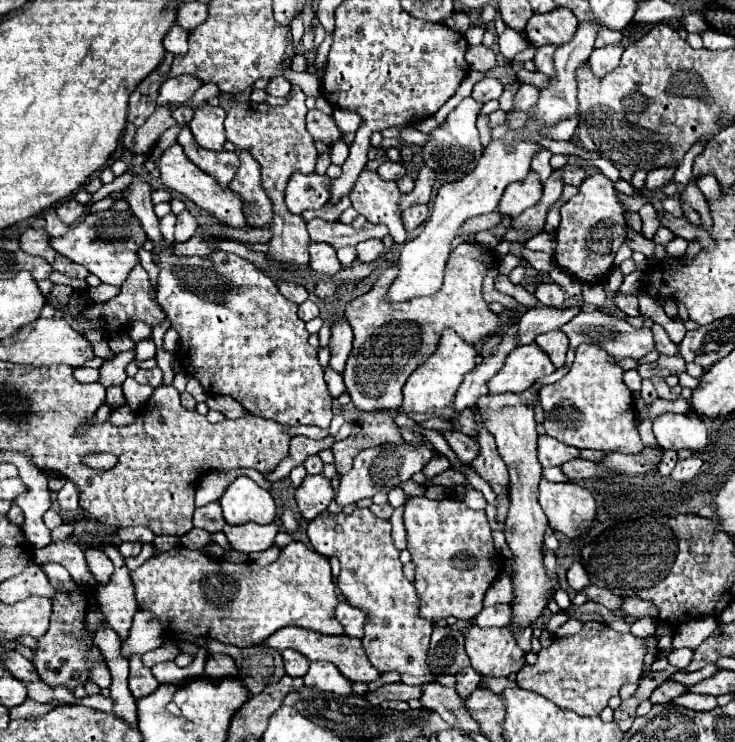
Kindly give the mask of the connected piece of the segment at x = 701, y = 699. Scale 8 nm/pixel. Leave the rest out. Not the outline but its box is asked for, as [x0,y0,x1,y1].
[675,693,717,711]

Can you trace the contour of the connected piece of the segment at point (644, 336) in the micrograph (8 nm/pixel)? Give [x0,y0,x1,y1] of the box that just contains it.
[561,311,653,359]

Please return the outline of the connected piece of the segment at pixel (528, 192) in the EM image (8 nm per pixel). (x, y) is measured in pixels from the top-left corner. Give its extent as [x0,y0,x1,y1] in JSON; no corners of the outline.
[499,171,541,217]

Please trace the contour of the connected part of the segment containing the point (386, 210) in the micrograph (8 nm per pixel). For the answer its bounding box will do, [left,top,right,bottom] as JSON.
[349,169,407,245]

